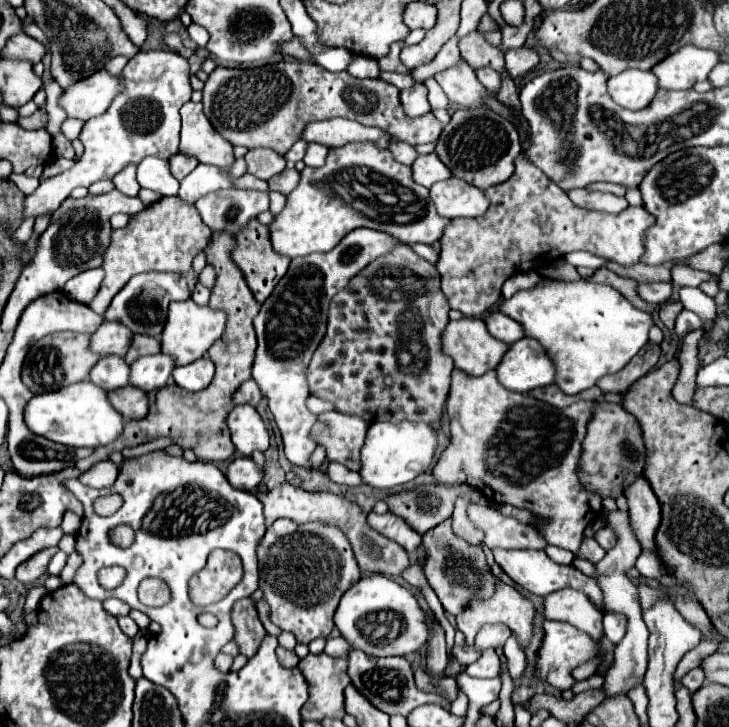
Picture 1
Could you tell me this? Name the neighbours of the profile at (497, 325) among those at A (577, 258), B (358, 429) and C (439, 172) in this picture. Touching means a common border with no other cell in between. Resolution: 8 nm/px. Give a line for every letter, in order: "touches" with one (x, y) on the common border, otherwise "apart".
A: apart
B: apart
C: apart

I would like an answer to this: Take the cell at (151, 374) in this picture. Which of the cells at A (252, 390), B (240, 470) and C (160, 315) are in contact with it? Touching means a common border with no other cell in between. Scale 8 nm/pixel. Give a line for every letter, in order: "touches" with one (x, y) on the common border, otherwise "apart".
A: apart
B: apart
C: apart

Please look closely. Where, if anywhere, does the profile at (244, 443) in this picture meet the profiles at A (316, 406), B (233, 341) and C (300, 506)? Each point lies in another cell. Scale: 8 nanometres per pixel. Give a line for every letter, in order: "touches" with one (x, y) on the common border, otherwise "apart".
A: apart
B: touches (229, 430)
C: apart

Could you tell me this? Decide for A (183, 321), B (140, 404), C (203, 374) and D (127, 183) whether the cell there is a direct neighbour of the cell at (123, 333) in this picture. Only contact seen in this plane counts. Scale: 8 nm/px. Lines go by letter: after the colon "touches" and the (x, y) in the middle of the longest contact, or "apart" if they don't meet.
A: apart
B: apart
C: apart
D: apart

